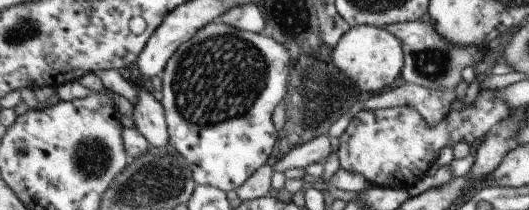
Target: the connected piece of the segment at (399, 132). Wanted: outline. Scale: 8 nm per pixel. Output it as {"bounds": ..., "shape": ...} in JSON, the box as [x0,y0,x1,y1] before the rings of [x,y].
{"bounds":[336,89,511,190],"shape":[[[492,89],[478,90],[474,102],[467,107],[455,97],[436,128],[422,128],[426,126],[424,120],[418,118],[418,112],[408,105],[359,111],[340,136],[336,152],[340,168],[364,176],[376,187],[408,190],[424,176],[424,168],[434,162],[438,148],[457,142],[475,147],[488,131],[506,118],[511,109],[504,102],[496,100],[492,92]]]}

